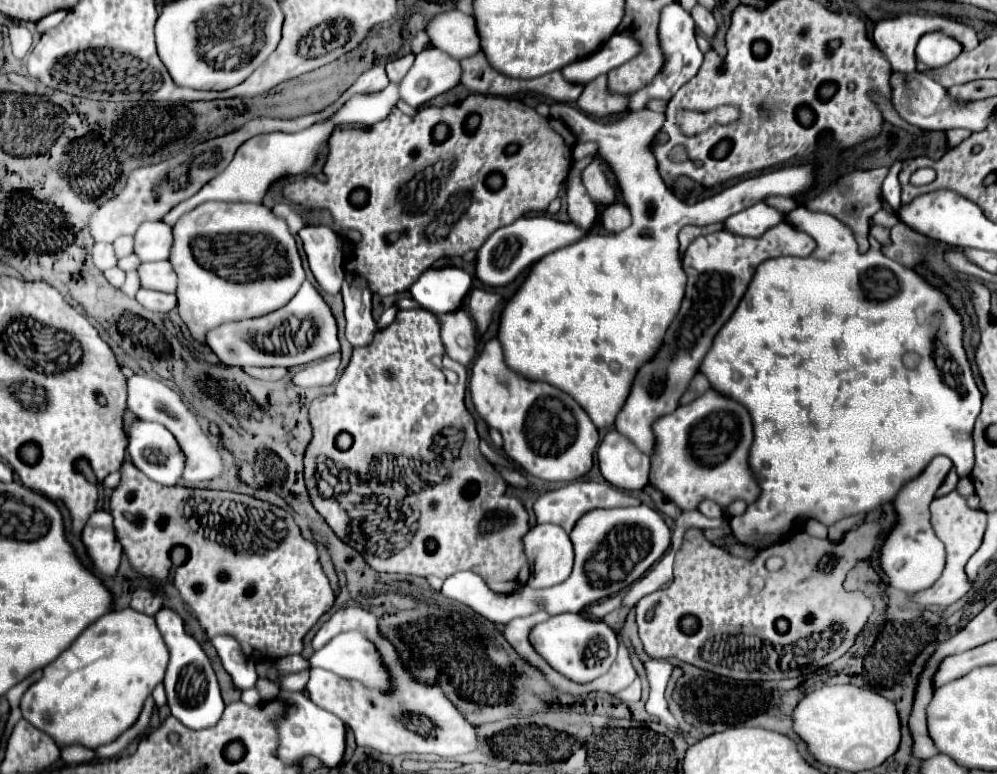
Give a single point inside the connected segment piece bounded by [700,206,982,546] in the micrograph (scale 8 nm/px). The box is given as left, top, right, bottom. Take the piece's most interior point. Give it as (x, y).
(815, 350)

